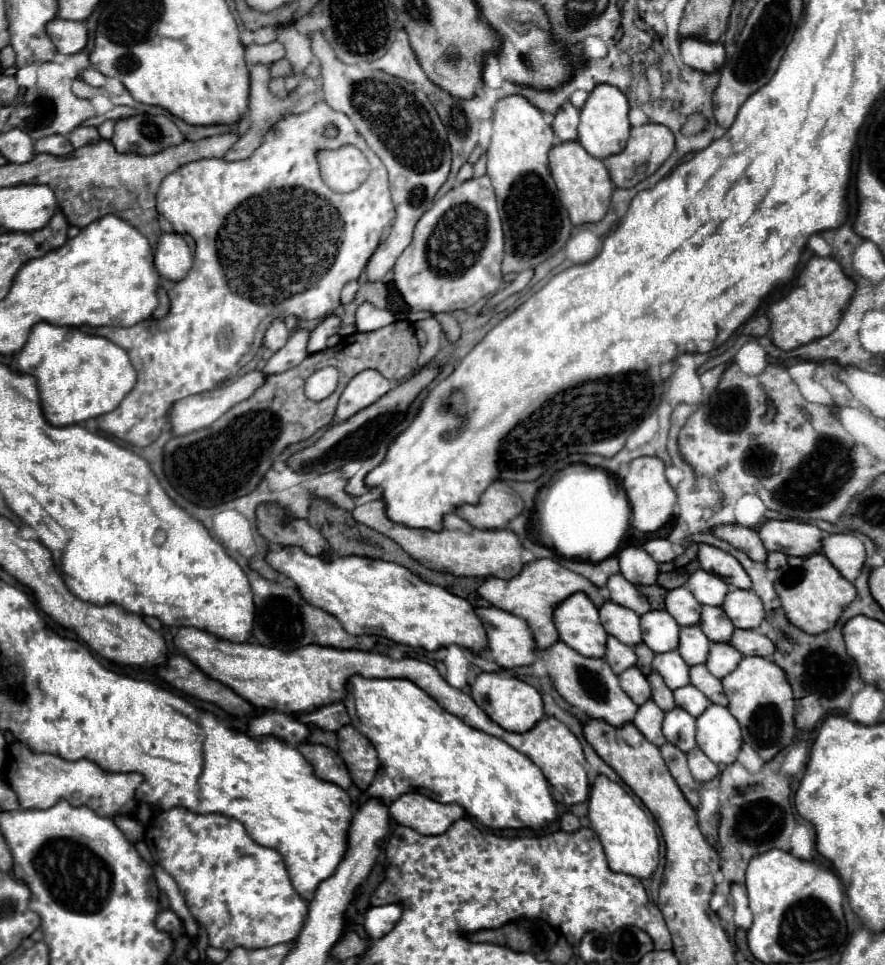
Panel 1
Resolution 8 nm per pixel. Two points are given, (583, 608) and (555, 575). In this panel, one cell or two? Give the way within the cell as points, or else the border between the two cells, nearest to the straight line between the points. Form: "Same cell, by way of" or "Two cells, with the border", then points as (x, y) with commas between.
Two cells, with the border (559, 640), (559, 633), (554, 623), (553, 614), (560, 603), (563, 603), (574, 593), (582, 592), (590, 598), (590, 601), (599, 610)

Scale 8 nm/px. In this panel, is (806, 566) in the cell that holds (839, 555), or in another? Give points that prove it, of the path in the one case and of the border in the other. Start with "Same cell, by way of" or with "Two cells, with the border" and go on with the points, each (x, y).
Two cells, with the border (821, 552), (828, 557), (830, 563), (848, 581), (853, 582)

